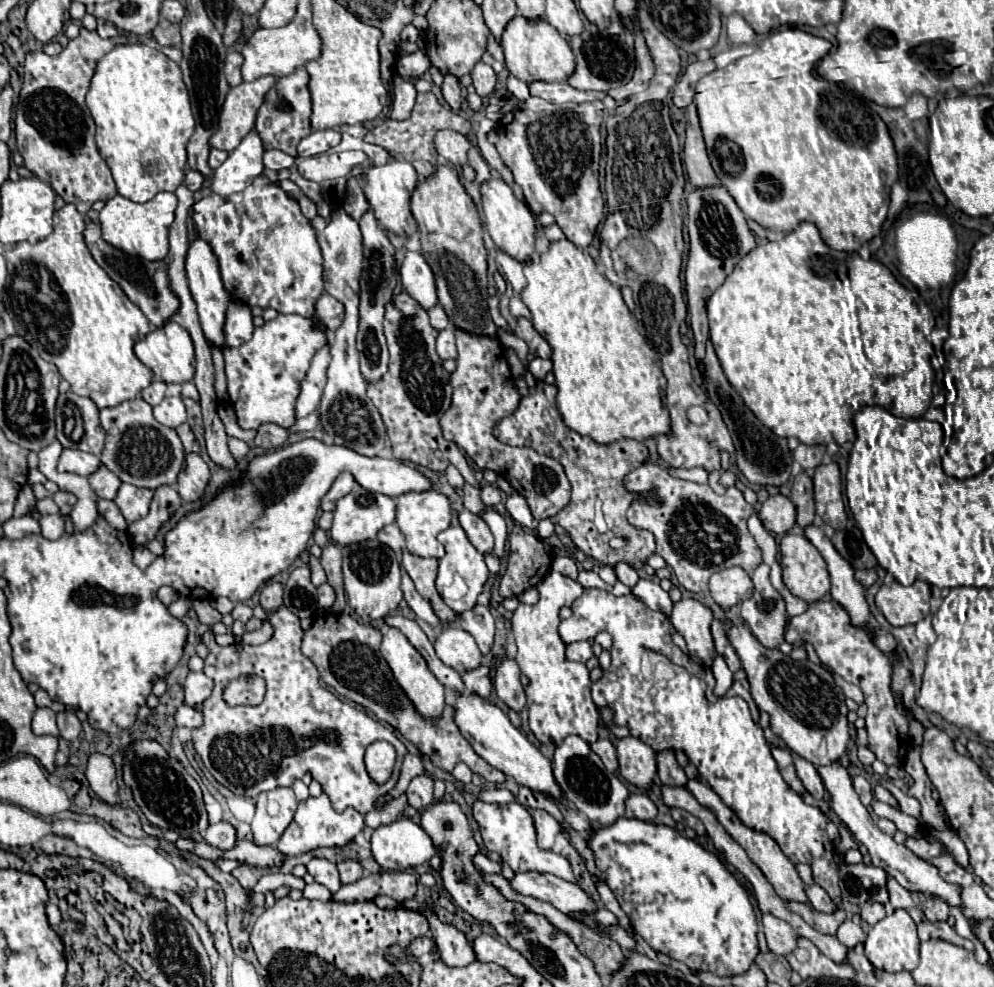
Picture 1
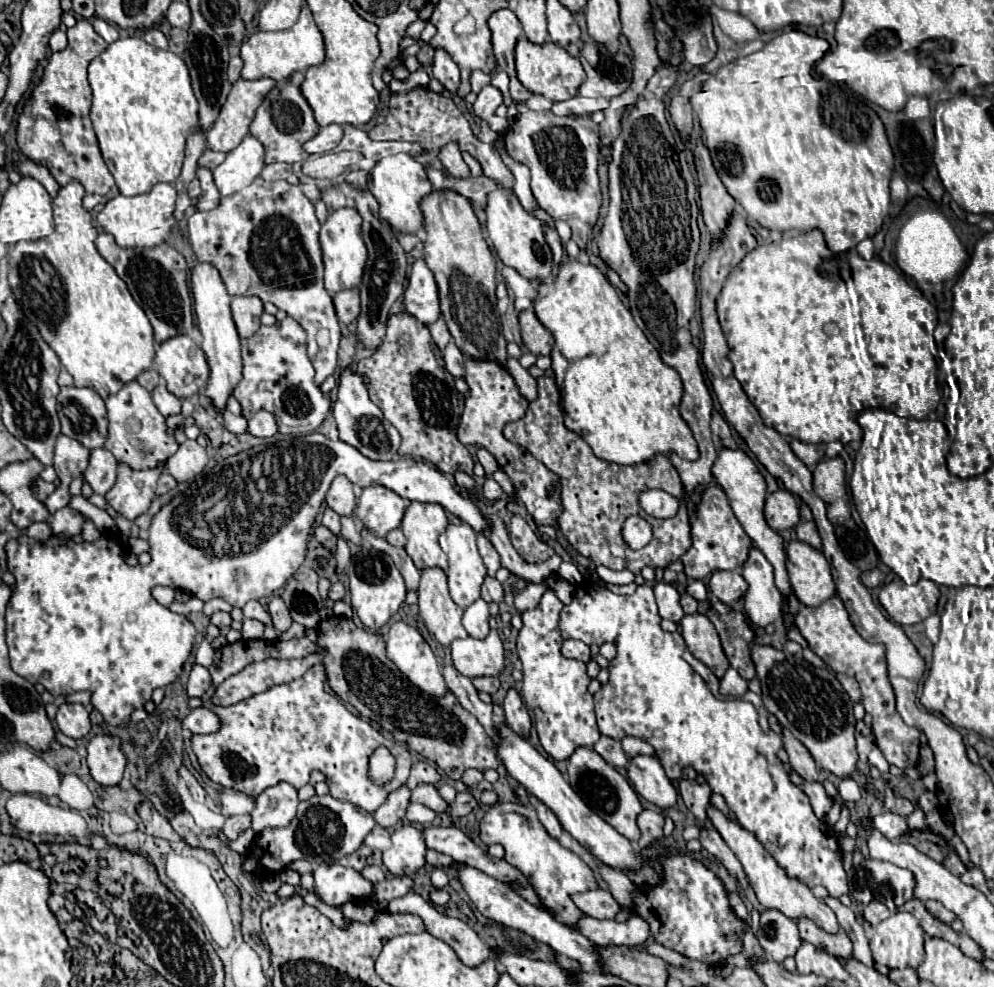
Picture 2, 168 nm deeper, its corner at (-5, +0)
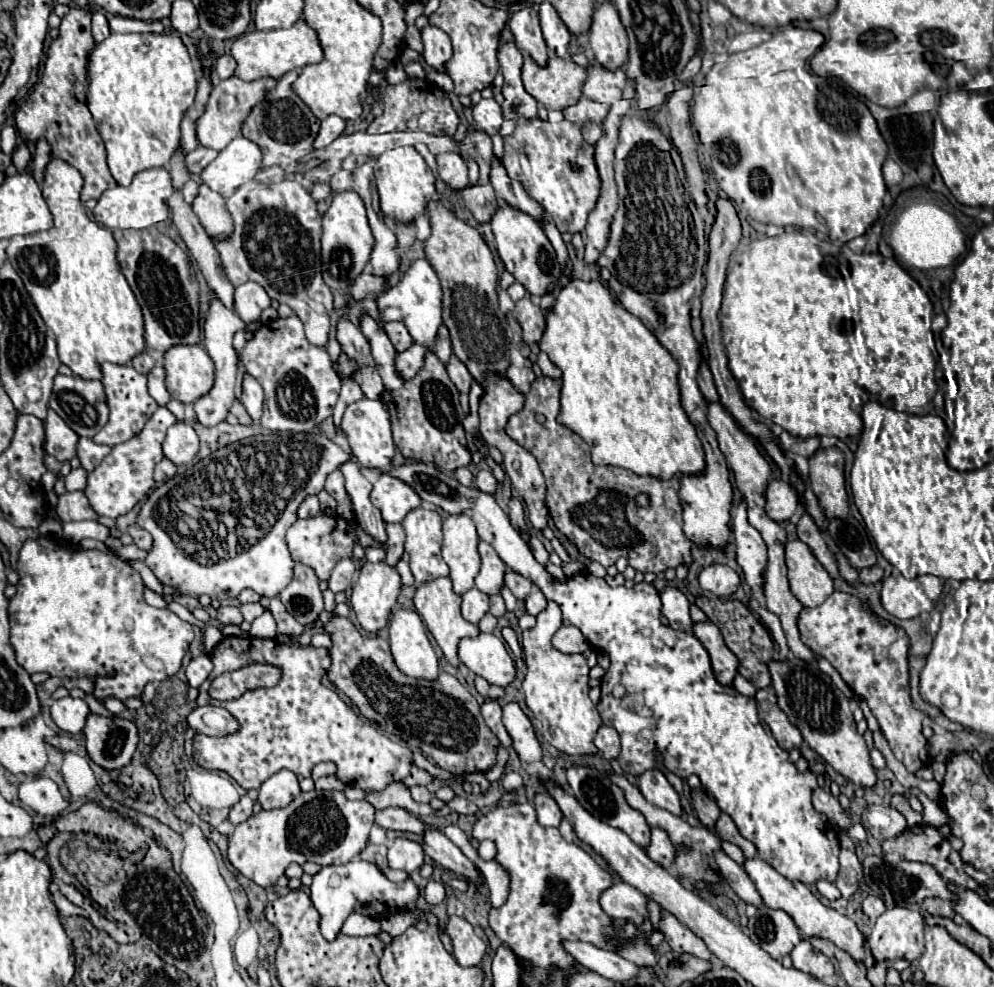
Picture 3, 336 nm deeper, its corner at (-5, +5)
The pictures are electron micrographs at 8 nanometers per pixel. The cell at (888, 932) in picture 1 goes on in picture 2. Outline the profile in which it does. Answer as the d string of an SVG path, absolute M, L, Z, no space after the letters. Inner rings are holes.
M897 912L877 924L871 938L873 960L887 968L917 968L924 960L924 936L913 914Z

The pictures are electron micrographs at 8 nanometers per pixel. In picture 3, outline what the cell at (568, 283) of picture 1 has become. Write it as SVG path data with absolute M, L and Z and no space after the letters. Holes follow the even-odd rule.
M569 279L559 291L553 311L547 313L547 329L539 347L563 371L561 411L557 421L583 437L591 447L595 465L615 465L663 481L677 473L699 475L705 469L701 441L679 401L677 361L635 315L625 311L611 297L601 281Z

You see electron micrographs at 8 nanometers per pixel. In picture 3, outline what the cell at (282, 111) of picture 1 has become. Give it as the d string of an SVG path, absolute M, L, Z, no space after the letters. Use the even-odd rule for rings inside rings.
M289 71L281 79L277 79L277 87L269 91L261 103L253 107L241 131L243 137L259 145L263 153L263 167L277 165L285 173L301 173L299 159L313 151L313 141L319 133L319 119L309 111L309 107L291 89L295 79L297 79L297 71Z

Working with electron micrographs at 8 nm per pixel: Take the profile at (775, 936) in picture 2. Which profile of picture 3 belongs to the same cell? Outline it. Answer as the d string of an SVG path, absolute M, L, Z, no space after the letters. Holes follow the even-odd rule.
M761 905L757 915L749 919L749 937L773 959L781 959L791 953L791 949L801 941L799 929L793 919L779 909L769 909Z

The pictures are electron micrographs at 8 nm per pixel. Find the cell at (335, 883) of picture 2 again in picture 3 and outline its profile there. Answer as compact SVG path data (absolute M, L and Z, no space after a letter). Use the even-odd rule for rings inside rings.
M351 861L339 867L335 865L323 867L317 875L313 875L311 883L311 901L319 911L319 929L325 941L333 941L339 935L345 919L351 913L361 913L373 919L389 917L403 909L413 907L419 893L421 893L419 887L411 879L403 883L393 883L379 871L377 865L369 861Z

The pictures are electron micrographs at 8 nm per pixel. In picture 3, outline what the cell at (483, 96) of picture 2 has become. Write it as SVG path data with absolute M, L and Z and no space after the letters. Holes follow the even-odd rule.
M493 97L491 99L481 99L477 105L473 105L473 119L475 119L477 127L481 131L485 131L489 137L499 135L503 115L501 115L499 103Z

